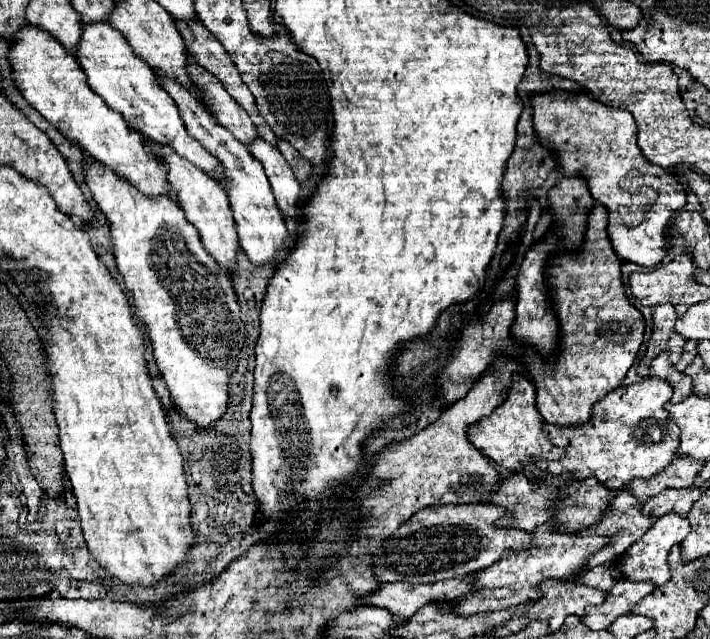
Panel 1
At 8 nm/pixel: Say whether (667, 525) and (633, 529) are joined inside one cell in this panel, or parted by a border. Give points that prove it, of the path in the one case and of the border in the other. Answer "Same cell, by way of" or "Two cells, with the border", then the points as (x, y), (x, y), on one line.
Two cells, with the border (617, 558), (622, 556), (631, 545), (634, 545), (635, 541), (639, 541), (658, 518)

